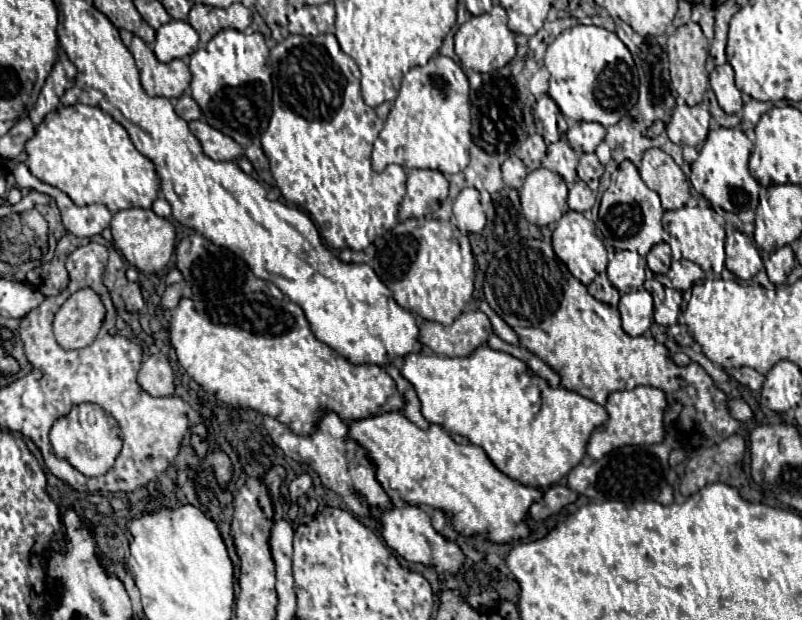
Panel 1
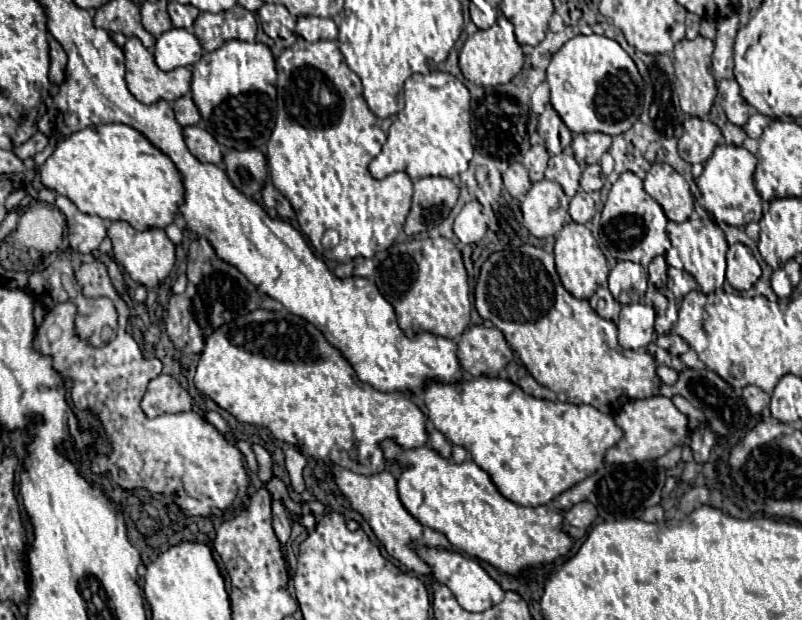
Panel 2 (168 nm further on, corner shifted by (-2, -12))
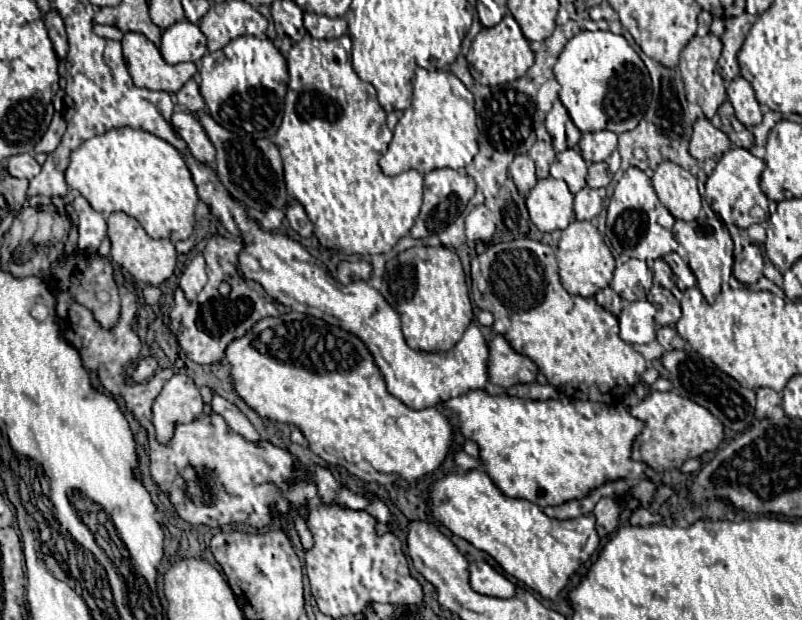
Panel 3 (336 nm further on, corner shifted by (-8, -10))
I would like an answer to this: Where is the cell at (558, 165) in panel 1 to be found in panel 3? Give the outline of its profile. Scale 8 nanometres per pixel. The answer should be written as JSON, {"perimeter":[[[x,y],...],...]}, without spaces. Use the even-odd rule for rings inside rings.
{"perimeter":[[[568,148],[560,154],[556,154],[554,164],[550,166],[550,176],[564,180],[572,194],[582,190],[586,186],[586,162],[582,160],[580,152]]]}

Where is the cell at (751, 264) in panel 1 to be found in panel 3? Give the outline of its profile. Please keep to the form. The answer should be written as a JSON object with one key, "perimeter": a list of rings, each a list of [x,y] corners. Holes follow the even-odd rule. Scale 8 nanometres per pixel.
{"perimeter":[[[742,244],[734,250],[734,264],[732,274],[742,284],[754,284],[758,278],[762,278],[764,257],[756,244]]]}

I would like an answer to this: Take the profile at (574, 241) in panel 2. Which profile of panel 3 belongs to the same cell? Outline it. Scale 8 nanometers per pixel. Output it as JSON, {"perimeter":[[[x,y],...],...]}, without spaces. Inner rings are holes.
{"perimeter":[[[574,220],[568,224],[568,228],[562,232],[562,238],[558,242],[556,258],[560,262],[560,280],[570,294],[590,298],[604,286],[612,288],[610,282],[614,272],[614,256],[604,244],[598,228],[594,228],[590,222]]]}

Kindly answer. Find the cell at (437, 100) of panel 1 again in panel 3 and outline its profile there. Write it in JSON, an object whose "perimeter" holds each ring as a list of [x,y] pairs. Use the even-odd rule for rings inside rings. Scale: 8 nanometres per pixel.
{"perimeter":[[[416,70],[412,106],[404,110],[394,128],[394,138],[388,144],[388,152],[380,158],[384,174],[402,174],[406,170],[418,170],[428,174],[436,168],[466,168],[478,152],[478,128],[472,92],[446,70]]]}

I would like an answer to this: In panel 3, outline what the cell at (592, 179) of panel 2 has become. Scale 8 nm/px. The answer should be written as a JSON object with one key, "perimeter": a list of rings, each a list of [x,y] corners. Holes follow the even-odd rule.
{"perimeter":[[[598,162],[598,164],[592,164],[588,168],[588,178],[586,178],[586,184],[590,188],[602,188],[602,186],[608,186],[612,180],[612,172],[608,170],[608,164],[606,162]]]}

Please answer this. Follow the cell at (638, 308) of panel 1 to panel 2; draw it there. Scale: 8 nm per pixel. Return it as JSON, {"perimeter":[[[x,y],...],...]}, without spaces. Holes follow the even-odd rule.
{"perimeter":[[[636,302],[622,306],[618,320],[618,342],[622,348],[638,350],[652,342],[654,338],[654,308]]]}

